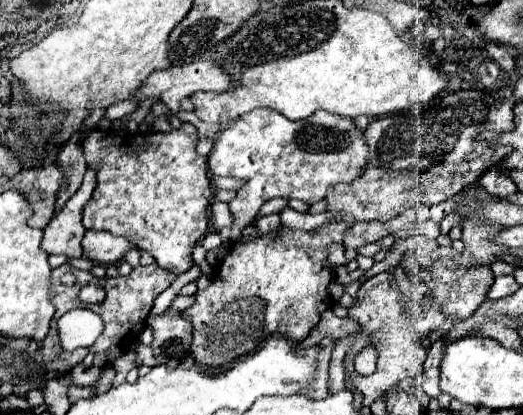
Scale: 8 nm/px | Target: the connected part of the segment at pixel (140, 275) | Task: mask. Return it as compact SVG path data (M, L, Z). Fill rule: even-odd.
M63 264L59 268L55 268L51 272L51 290L57 290L57 304L67 304L67 306L75 306L79 308L81 302L77 298L79 290L85 286L85 284L99 284L107 290L107 298L105 302L99 306L99 316L103 318L103 324L105 324L105 330L103 334L95 340L95 344L91 346L91 352L97 352L97 348L103 348L101 350L101 366L109 366L113 362L113 348L117 350L115 352L115 358L119 354L123 354L123 348L131 348L131 344L137 340L137 336L141 334L141 330L145 328L145 320L153 308L153 300L171 286L171 282L175 280L175 274L169 272L169 270L163 270L159 264L151 264L151 266L139 266L139 268L133 268L133 272L129 276L115 276L115 278L95 278L91 272L85 272L85 270L77 270L69 264ZM63 272L75 272L77 276L77 284L75 286L63 286L59 282L59 276Z

